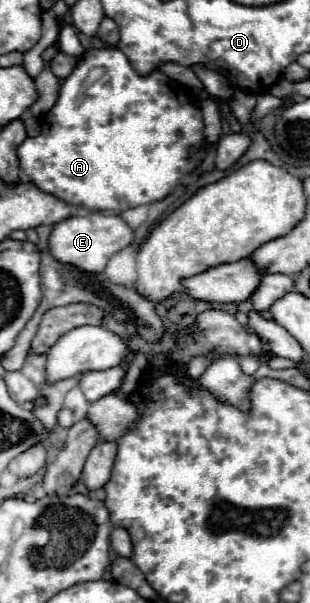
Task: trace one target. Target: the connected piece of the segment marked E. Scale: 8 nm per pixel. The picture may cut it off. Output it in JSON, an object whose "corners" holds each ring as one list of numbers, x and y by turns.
{"corners":[[88,213,64,219,52,227,48,239,48,251,56,261,70,263,86,273,102,273,106,263,112,255,122,251,132,243,132,229,120,215,102,215,102,213]]}

